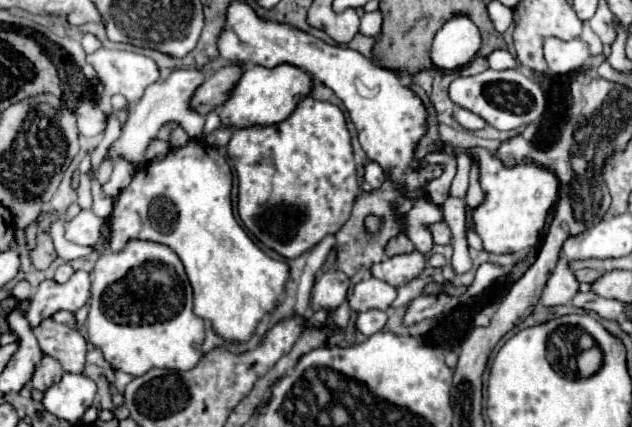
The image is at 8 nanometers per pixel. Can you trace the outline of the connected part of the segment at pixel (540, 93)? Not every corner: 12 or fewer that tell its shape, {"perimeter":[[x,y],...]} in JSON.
{"perimeter":[[516,68],[456,76],[450,98],[498,130],[540,120],[546,96]]}

